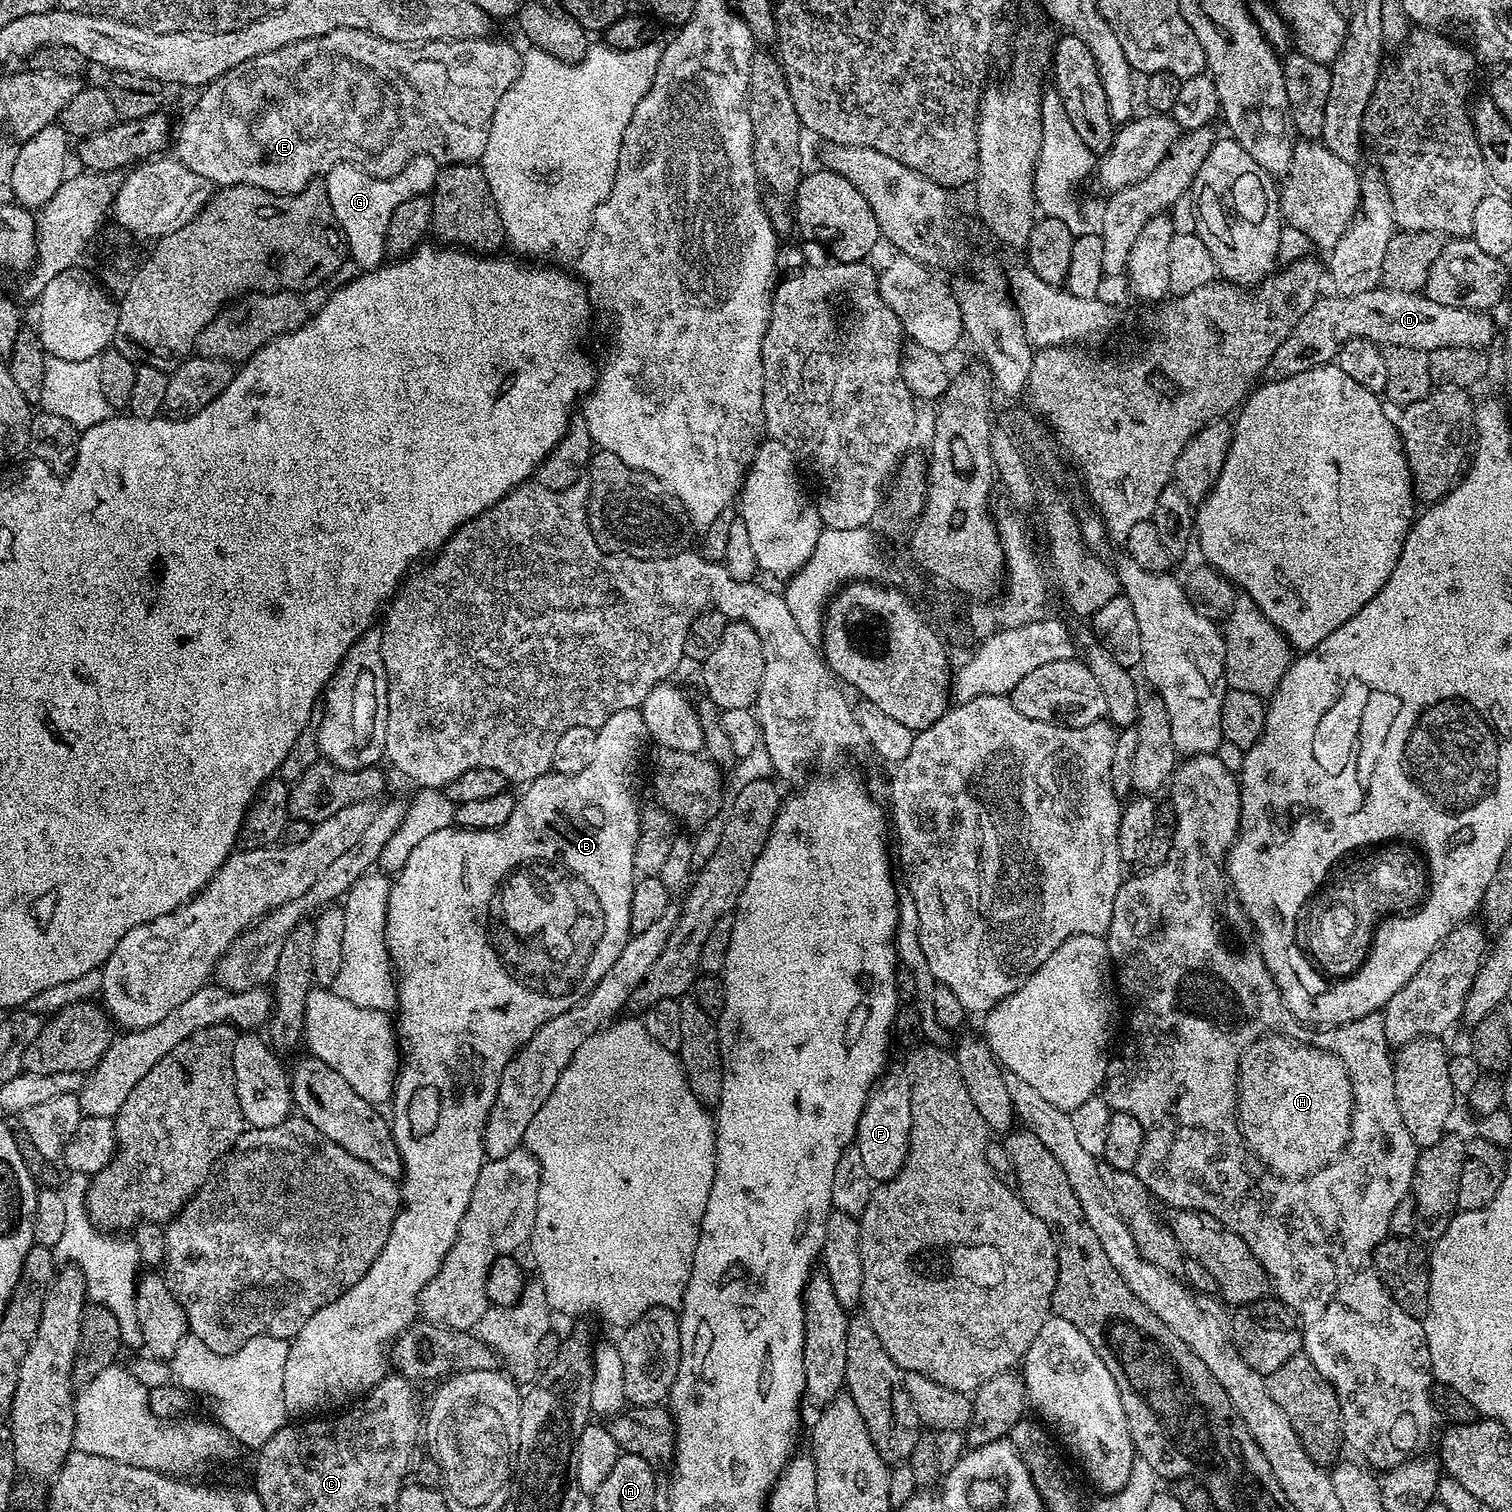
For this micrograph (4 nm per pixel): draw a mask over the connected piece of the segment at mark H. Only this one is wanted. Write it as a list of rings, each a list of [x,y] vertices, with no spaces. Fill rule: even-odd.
[[[1275,1032],[1261,1036],[1247,1048],[1240,1059],[1240,1077],[1237,1080],[1237,1120],[1240,1122],[1240,1130],[1244,1136],[1245,1144],[1269,1171],[1273,1171],[1285,1179],[1300,1179],[1319,1173],[1330,1161],[1335,1160],[1341,1150],[1344,1149],[1345,1143],[1348,1141],[1349,1124],[1352,1121],[1352,1083],[1343,1062],[1332,1052],[1320,1051],[1303,1041],[1301,1043],[1296,1042],[1280,1035],[1284,1034]]]

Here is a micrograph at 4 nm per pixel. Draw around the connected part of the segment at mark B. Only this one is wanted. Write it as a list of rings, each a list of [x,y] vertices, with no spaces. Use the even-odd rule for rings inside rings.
[[[631,708],[618,710],[618,714],[610,714],[610,718],[606,718],[606,722],[600,725],[596,737],[598,754],[594,754],[594,762],[590,762],[586,770],[573,776],[549,771],[548,775],[531,781],[521,791],[525,792],[519,793],[514,814],[510,814],[510,818],[506,818],[506,822],[494,830],[470,830],[453,826],[429,834],[425,840],[418,842],[418,846],[414,846],[414,850],[410,850],[406,866],[402,866],[402,870],[395,873],[391,881],[384,941],[396,978],[395,1007],[400,1008],[400,1020],[398,1016],[394,1027],[399,1036],[402,1059],[400,1071],[396,1073],[396,1088],[392,1091],[390,1101],[390,1127],[392,1141],[396,1144],[400,1160],[404,1164],[402,1183],[399,1185],[402,1203],[390,1226],[386,1246],[382,1246],[379,1260],[373,1262],[370,1270],[366,1270],[366,1274],[362,1274],[362,1278],[354,1282],[354,1286],[347,1288],[338,1299],[322,1306],[322,1310],[318,1310],[318,1314],[310,1318],[310,1322],[306,1322],[306,1326],[302,1326],[302,1330],[298,1330],[298,1334],[292,1337],[288,1345],[286,1374],[282,1374],[282,1398],[286,1402],[286,1410],[293,1417],[308,1418],[313,1414],[328,1414],[333,1410],[343,1409],[359,1401],[378,1381],[384,1379],[388,1368],[386,1353],[396,1337],[401,1336],[410,1325],[417,1323],[420,1292],[426,1286],[428,1277],[438,1274],[438,1266],[442,1266],[450,1246],[454,1246],[454,1238],[466,1214],[466,1206],[470,1206],[474,1182],[478,1182],[478,1174],[486,1163],[484,1127],[494,1106],[494,1098],[498,1094],[502,1070],[506,1070],[516,1053],[543,1024],[550,1022],[550,1018],[558,1018],[562,1010],[570,1010],[570,1006],[577,1004],[595,986],[598,978],[602,978],[602,974],[606,974],[606,970],[614,966],[618,954],[622,954],[622,946],[626,946],[630,935],[630,894],[638,879],[634,866],[634,846],[638,840],[642,807],[641,801],[636,801],[632,779],[640,768],[644,740],[649,739],[643,711],[640,708]]]

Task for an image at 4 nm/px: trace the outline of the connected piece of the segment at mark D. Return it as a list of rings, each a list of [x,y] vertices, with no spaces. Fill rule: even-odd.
[[[1377,286],[1369,292],[1355,294],[1321,295],[1298,318],[1298,326],[1286,334],[1282,346],[1268,364],[1268,380],[1290,378],[1302,370],[1314,370],[1335,361],[1340,348],[1347,340],[1368,340],[1371,344],[1390,348],[1413,348],[1419,352],[1433,352],[1446,346],[1466,346],[1487,349],[1492,339],[1497,339],[1498,328],[1492,325],[1487,311],[1458,306],[1442,306],[1420,292],[1397,292]]]

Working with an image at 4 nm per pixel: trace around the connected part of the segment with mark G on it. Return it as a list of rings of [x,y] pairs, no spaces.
[[[416,156],[401,172],[389,180],[377,180],[368,172],[363,172],[356,164],[336,164],[323,177],[326,190],[330,194],[330,206],[334,206],[334,218],[344,231],[348,243],[351,263],[361,270],[371,270],[385,263],[384,239],[390,226],[390,214],[406,202],[406,198],[427,196],[440,173],[441,165],[429,156]]]

